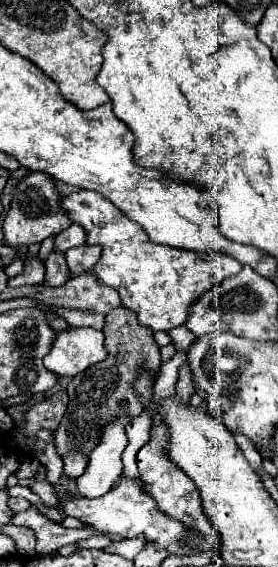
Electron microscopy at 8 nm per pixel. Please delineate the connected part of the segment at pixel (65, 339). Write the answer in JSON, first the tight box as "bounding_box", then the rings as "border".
{"bounding_box":[43,328,107,378],"border":[[[71,328],[69,332],[57,332],[53,348],[43,362],[47,370],[57,376],[73,378],[105,360],[107,350],[103,340],[103,334],[95,328]]]}

